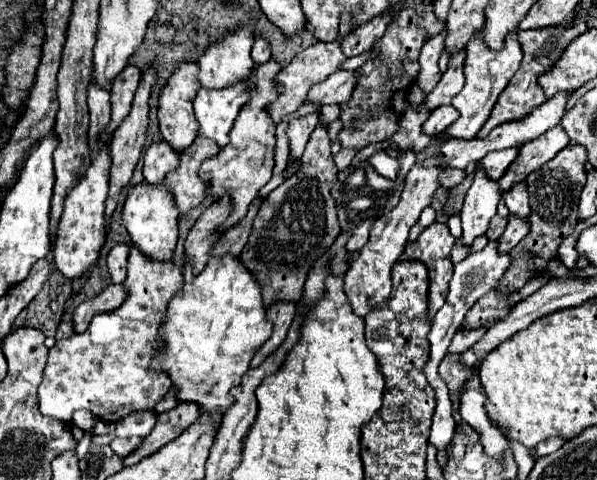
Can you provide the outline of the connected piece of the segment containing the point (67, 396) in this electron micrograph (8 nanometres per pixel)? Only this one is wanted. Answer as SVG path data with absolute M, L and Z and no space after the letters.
M130 245L128 277L124 281L124 287L128 287L128 299L118 309L112 313L96 315L90 323L90 329L80 335L56 341L56 345L50 349L44 379L38 387L38 407L42 415L70 421L74 411L86 409L106 423L116 423L132 411L154 409L154 405L170 391L172 383L168 383L166 375L152 375L148 371L148 359L152 359L156 351L156 335L168 301L172 295L176 295L176 289L182 287L182 273L172 261L152 261L136 245Z

